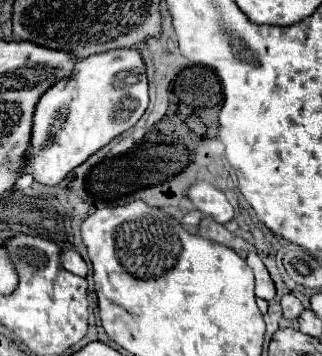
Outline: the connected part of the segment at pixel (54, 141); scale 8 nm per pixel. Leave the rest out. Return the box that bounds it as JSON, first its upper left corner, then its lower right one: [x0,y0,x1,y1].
[26,47,150,185]

